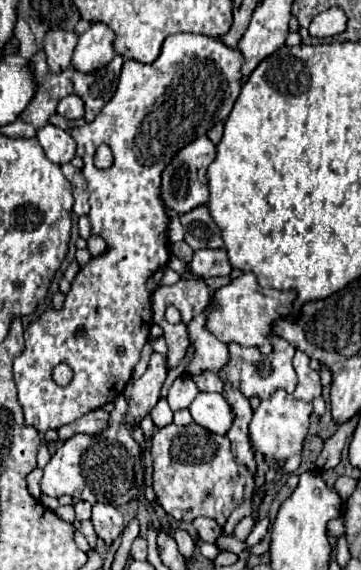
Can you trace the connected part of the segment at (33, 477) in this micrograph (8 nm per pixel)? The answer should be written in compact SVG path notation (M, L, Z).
M35 467L35 469L27 475L27 489L29 489L29 493L31 493L35 499L41 497L41 489L39 489L41 475L43 475L43 469L41 469L41 467Z

